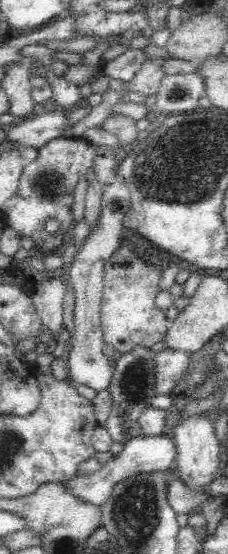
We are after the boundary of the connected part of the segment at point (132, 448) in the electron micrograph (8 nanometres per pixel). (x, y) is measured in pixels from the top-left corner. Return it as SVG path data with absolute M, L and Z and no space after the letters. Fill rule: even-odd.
M164 433L158 436L144 436L143 434L136 438L131 438L125 442L121 453L115 455L112 460L102 464L102 466L92 474L85 476L78 474L74 478L66 481L69 490L78 498L87 500L96 506L101 506L110 498L114 484L129 478L129 475L134 475L134 472L150 472L150 470L169 470L174 467L177 448L173 438Z

